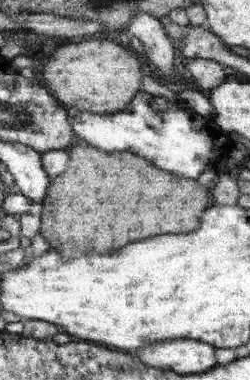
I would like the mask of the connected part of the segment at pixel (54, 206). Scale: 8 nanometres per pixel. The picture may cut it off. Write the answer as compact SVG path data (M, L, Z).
M77 143L71 148L70 156L67 171L53 179L43 199L40 229L51 248L61 247L67 257L81 257L93 249L115 251L133 241L163 233L197 231L202 213L213 205L213 193L207 185L187 177L175 177L135 153L109 155Z

